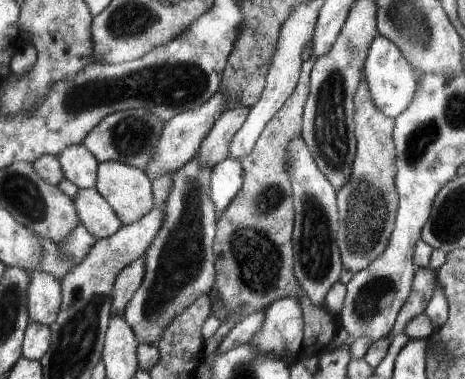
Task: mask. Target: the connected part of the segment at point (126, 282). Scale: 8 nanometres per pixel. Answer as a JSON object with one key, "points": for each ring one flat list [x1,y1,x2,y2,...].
{"points":[[140,257,118,273,110,292,110,298,112,298,110,316,124,317,124,308,128,306,128,302,144,278,144,266,146,266,144,257]]}

